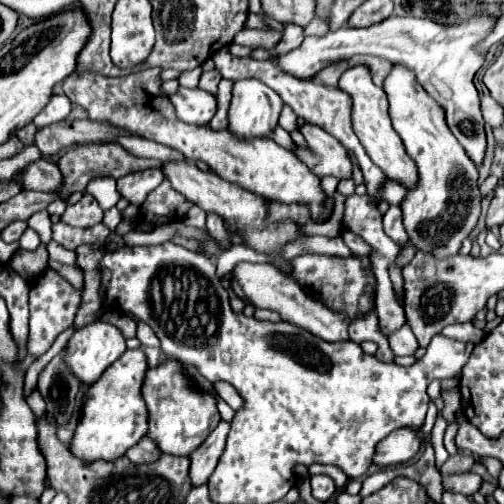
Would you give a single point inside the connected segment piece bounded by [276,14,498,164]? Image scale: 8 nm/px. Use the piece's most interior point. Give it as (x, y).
(445, 57)

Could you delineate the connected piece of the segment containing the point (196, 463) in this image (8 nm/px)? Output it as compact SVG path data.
M222 420L216 426L216 430L206 438L206 442L190 454L190 482L192 482L192 486L202 486L212 476L212 472L224 452L228 428L230 428L230 424Z

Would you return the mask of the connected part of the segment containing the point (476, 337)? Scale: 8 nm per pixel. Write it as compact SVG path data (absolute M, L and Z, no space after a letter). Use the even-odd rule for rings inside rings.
M466 322L466 324L452 324L452 326L446 326L442 330L444 336L448 338L454 338L454 340L462 340L462 342L472 342L472 344L478 344L482 338L484 338L484 330L476 328L474 324Z

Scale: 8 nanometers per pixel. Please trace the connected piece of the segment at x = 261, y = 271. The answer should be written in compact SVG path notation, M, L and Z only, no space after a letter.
M238 264L232 278L234 292L244 298L246 302L252 302L256 308L272 308L282 314L282 320L292 320L292 324L300 324L300 328L308 328L308 332L320 336L322 340L334 342L334 340L350 340L348 336L348 320L344 314L330 312L318 298L312 298L306 294L292 276L280 274L272 264Z

